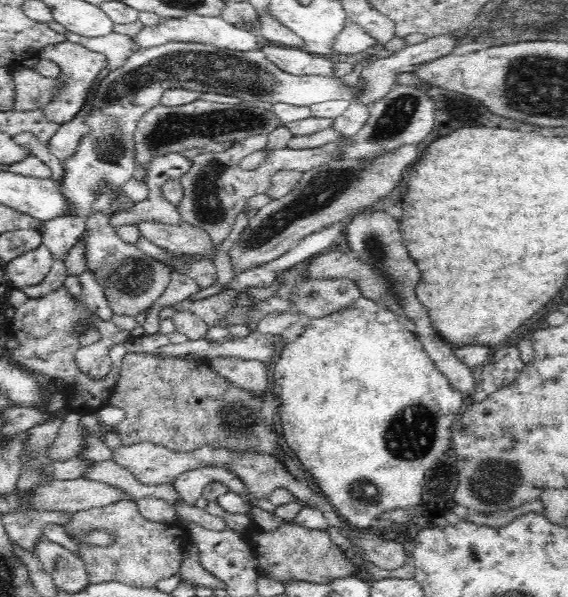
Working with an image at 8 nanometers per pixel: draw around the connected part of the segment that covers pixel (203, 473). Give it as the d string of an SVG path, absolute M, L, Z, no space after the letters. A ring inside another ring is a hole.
M209 466L190 469L179 475L172 484L183 501L194 506L194 503L203 495L203 489L213 481L222 483L228 487L229 492L237 493L247 505L250 505L250 491L245 482L235 472L223 467Z

